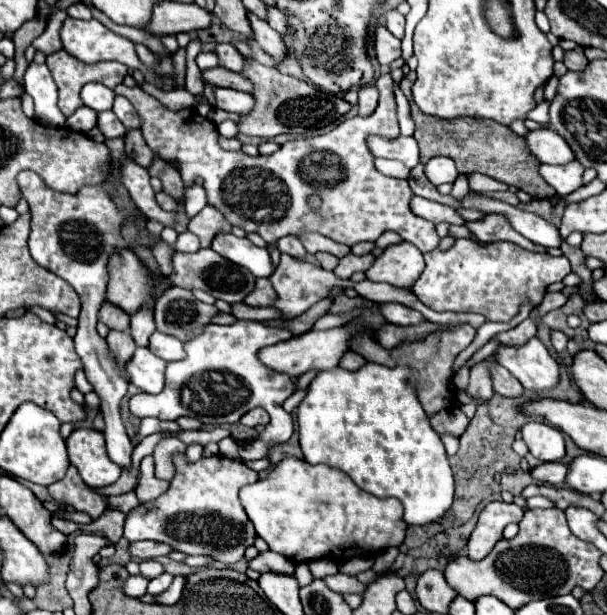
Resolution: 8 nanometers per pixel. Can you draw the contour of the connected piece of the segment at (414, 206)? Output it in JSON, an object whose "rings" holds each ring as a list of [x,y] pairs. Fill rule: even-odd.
{"rings":[[[415,196],[415,198],[411,200],[411,210],[413,210],[417,216],[421,216],[421,218],[433,222],[433,224],[439,224],[439,222],[457,224],[457,226],[463,226],[463,224],[465,224],[465,220],[463,220],[453,208],[443,206],[443,204],[439,204],[439,202],[431,202],[431,200],[419,198],[419,196]]]}

